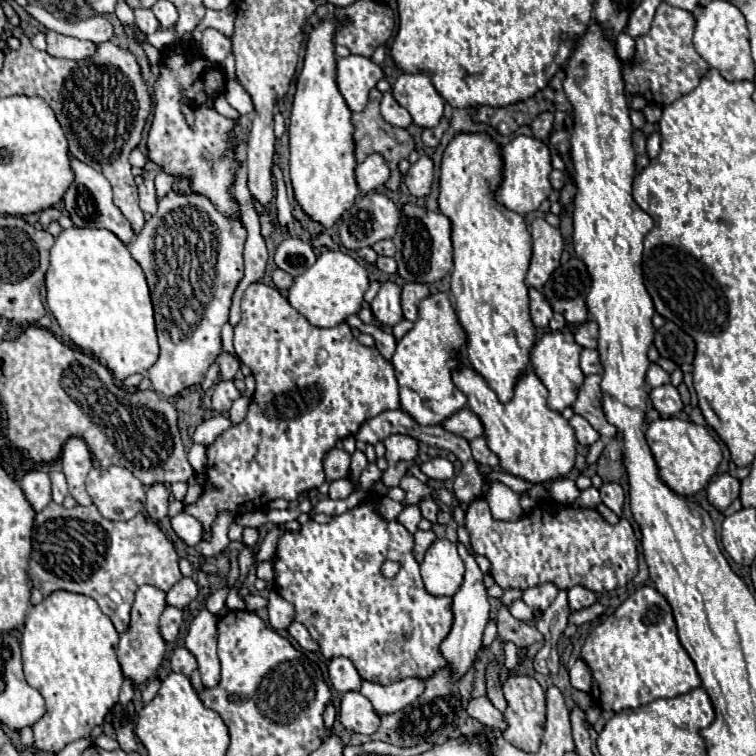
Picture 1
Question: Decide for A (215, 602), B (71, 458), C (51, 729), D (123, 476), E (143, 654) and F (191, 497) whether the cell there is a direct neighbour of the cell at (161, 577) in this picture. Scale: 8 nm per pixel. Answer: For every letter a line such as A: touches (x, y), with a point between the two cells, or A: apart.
A: apart
B: touches (85, 505)
C: touches (93, 600)
D: touches (114, 520)
E: touches (134, 600)
F: apart

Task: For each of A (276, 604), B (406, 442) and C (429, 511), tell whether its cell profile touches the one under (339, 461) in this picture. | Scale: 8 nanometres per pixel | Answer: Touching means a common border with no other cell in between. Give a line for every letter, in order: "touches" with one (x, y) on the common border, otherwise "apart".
A: apart
B: apart
C: apart

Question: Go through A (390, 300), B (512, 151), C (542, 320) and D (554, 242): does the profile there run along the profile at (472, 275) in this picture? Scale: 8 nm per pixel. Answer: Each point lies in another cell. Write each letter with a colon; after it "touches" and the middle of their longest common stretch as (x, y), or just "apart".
A: apart
B: touches (499, 184)
C: touches (529, 311)
D: touches (530, 256)

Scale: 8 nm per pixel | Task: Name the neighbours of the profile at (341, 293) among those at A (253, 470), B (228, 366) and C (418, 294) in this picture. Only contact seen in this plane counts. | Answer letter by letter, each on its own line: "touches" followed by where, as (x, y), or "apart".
A: touches (307, 319)
B: apart
C: apart

